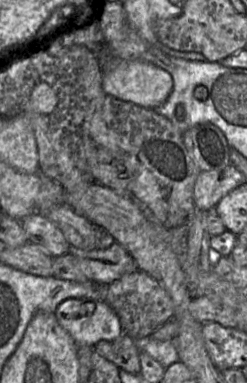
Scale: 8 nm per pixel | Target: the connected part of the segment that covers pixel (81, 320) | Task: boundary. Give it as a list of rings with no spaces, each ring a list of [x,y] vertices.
[[[70,298],[61,302],[54,313],[59,324],[70,334],[78,347],[94,347],[99,341],[112,341],[124,333],[117,313],[106,301],[87,302]]]

